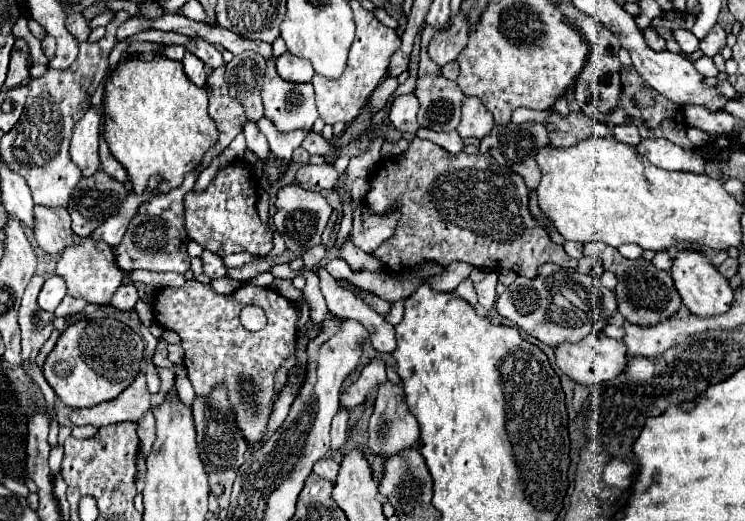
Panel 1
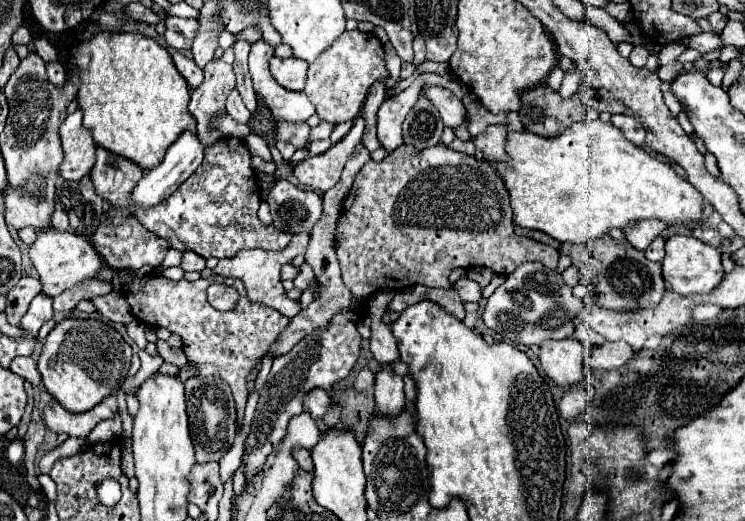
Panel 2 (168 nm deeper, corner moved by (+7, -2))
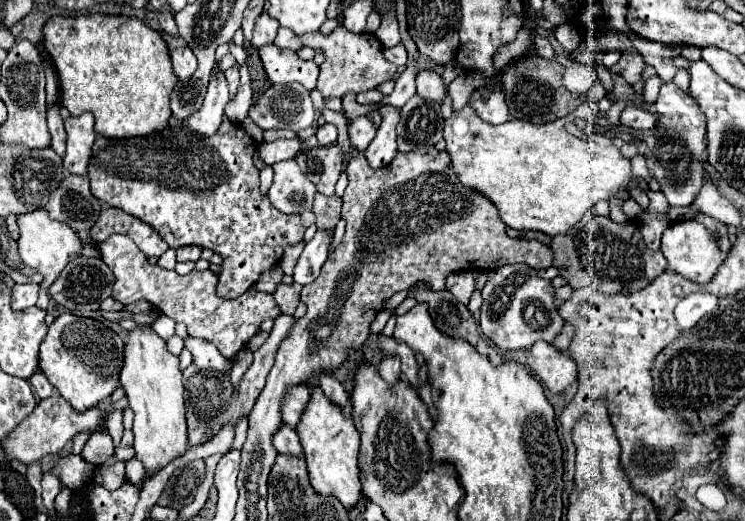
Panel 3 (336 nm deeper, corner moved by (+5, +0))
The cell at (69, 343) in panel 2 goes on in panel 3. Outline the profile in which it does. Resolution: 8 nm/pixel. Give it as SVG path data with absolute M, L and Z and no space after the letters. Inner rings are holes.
M61 313L41 341L39 369L75 411L85 411L107 399L119 387L123 349L125 341L103 323Z

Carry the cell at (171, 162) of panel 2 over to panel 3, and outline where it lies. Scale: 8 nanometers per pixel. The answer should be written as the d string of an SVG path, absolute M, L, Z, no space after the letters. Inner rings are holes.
M211 77L207 95L203 99L199 113L191 113L191 117L183 119L179 125L189 129L195 135L211 137L215 133L215 129L219 129L219 125L223 123L227 101L229 101L229 93L227 93L225 77L217 77L217 79Z

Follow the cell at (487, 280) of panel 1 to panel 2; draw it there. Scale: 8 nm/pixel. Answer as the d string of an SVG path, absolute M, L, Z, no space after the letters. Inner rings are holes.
M461 277L461 279L455 281L453 287L459 293L459 297L461 297L463 303L465 301L481 301L481 287L475 281L471 281L471 279Z

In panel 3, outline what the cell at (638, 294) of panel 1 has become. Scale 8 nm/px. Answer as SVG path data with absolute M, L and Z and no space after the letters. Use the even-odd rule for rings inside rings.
M589 209L589 213L567 235L553 237L551 249L555 253L553 267L559 269L559 275L565 277L573 289L589 287L603 295L635 293L645 289L667 269L663 253L651 251L643 243L637 223L615 223L609 217L599 217L595 209Z

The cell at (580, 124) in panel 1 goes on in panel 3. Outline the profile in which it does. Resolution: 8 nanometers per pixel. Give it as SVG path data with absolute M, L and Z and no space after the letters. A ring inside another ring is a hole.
M529 53L527 57L509 65L505 69L505 73L501 75L501 85L505 91L505 101L509 105L511 117L523 119L523 121L533 121L535 125L543 125L543 123L569 115L571 111L575 111L581 105L581 101L599 103L607 95L605 87L601 85L599 79L593 83L589 93L583 97L567 91L563 85L563 67L557 61L547 61L547 59L539 57L537 53Z

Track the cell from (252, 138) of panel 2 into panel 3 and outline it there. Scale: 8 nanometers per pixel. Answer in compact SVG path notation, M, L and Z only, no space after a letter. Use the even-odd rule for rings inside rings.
M287 159L273 163L271 167L275 171L275 181L267 195L273 207L287 215L301 215L303 211L311 211L317 189L301 173L299 165L293 159Z

